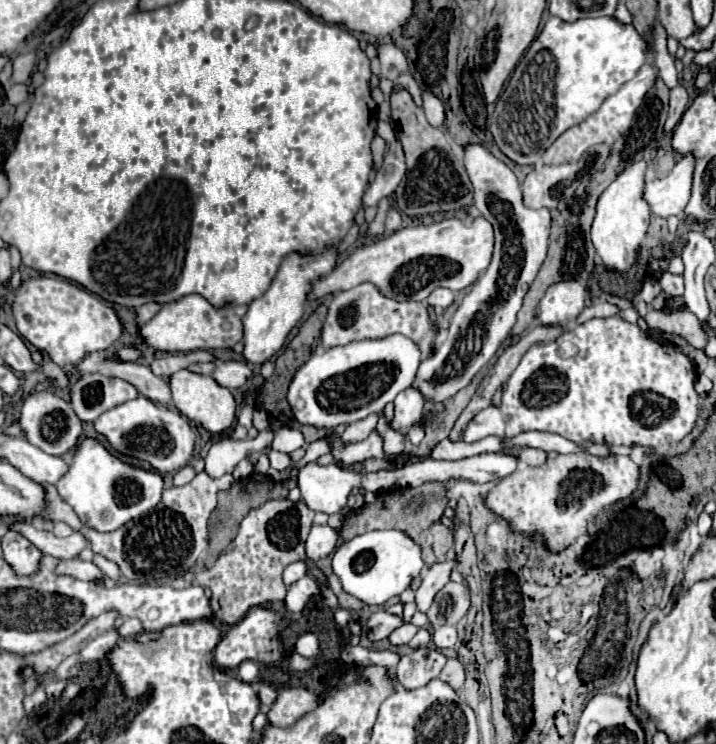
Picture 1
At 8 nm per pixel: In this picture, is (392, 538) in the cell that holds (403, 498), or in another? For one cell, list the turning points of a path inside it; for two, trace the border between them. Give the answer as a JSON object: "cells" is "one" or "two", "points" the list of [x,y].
{"cells":"two","points":[[340,541],[350,541],[350,539],[368,531],[399,529],[405,531],[420,545],[426,567]]}

